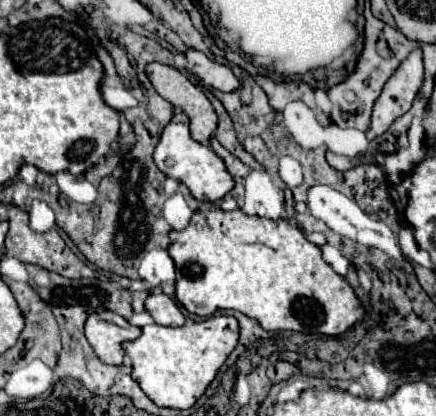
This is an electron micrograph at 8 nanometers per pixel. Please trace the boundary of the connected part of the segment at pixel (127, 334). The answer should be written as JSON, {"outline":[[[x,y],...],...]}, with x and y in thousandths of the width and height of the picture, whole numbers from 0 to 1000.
{"outline":[[[250,745],[209,755],[195,774],[195,808],[213,832],[222,861],[241,875],[282,875],[287,846],[278,827],[287,817],[319,813],[319,803],[323,793],[314,784],[300,784],[287,764]]]}

